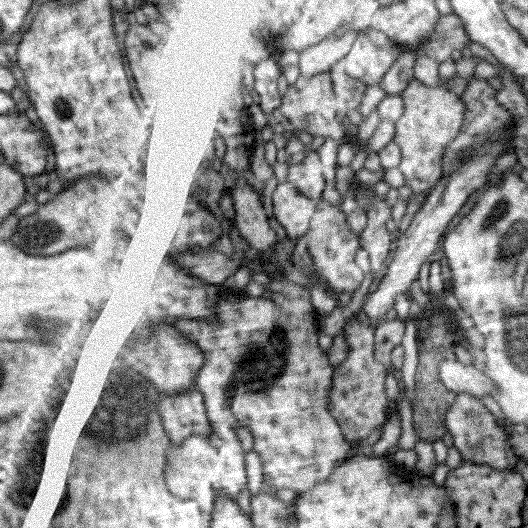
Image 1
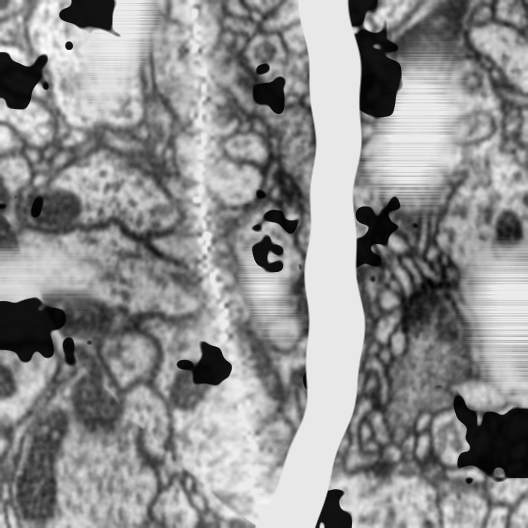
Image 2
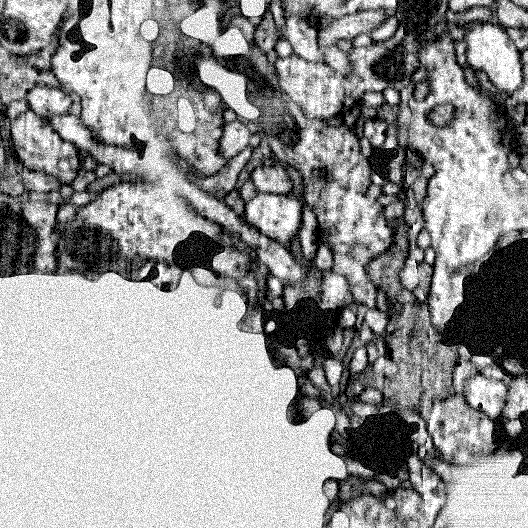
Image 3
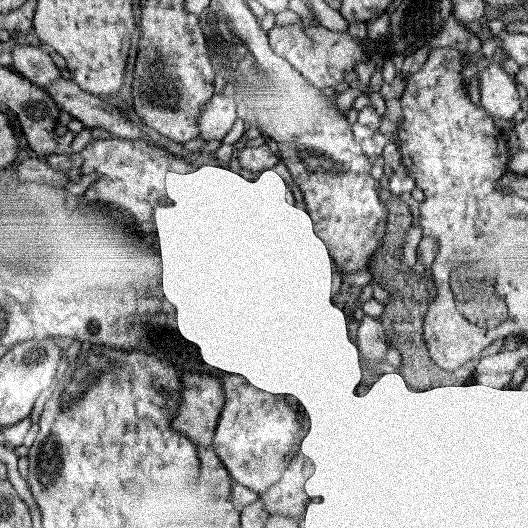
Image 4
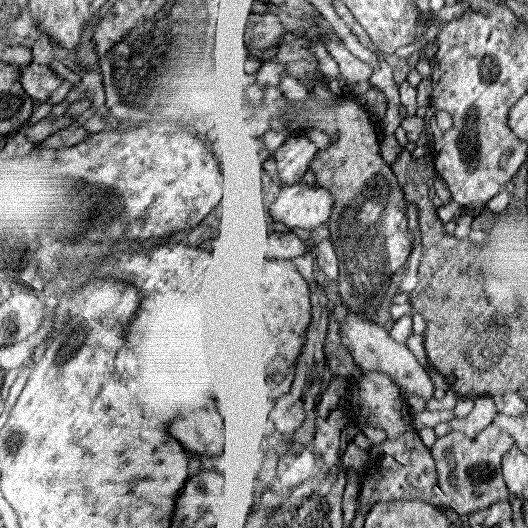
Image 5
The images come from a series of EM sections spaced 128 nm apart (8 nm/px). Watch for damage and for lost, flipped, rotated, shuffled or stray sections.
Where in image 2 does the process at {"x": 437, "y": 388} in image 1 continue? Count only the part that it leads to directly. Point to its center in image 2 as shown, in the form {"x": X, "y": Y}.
{"x": 436, "y": 358}

